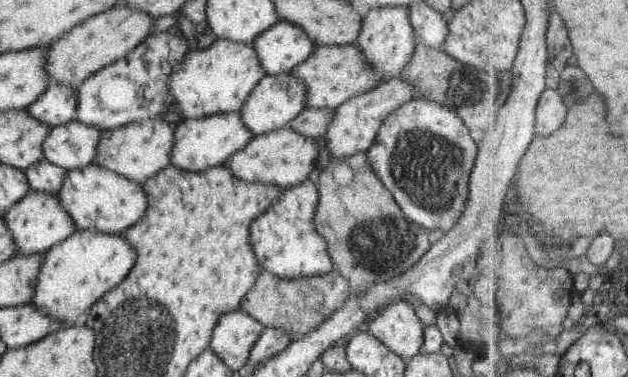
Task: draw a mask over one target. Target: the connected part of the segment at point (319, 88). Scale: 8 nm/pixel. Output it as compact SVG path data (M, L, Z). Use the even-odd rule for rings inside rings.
M355 43L344 45L318 46L312 50L312 55L308 56L302 64L296 65L290 71L296 79L304 81L306 85L307 100L306 107L316 109L328 108L336 109L345 101L367 93L380 83L380 75L374 73L374 69L366 63L364 53L358 49Z

